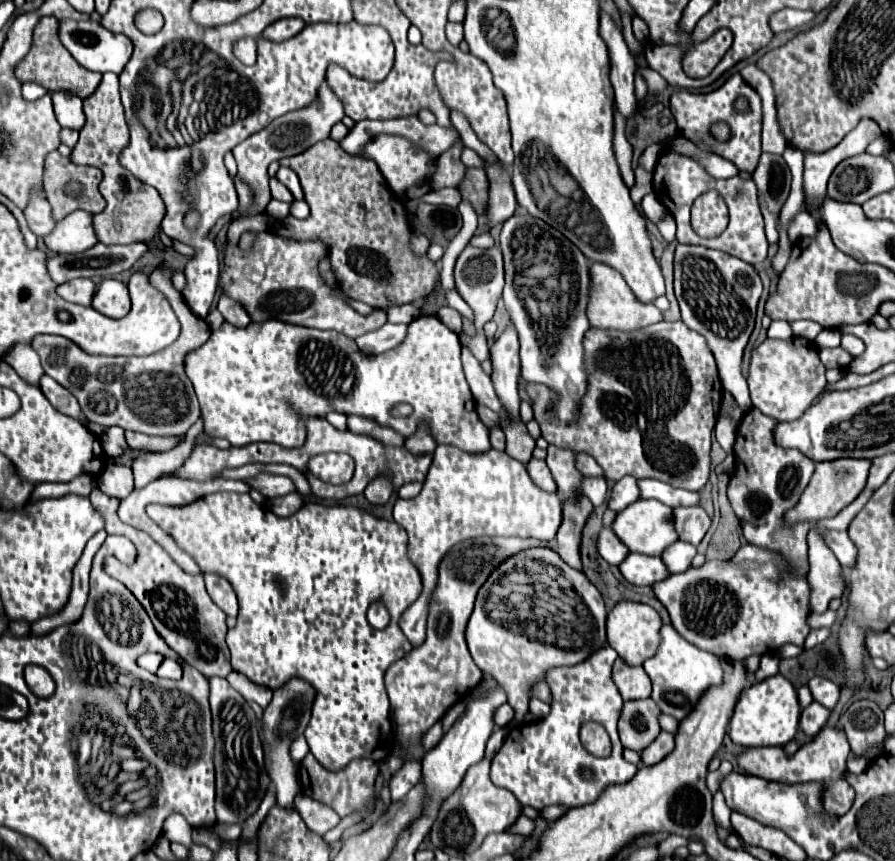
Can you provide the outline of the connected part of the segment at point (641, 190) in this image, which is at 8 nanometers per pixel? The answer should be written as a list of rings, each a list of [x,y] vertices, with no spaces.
[[[638,166],[634,170],[635,184],[630,189],[630,196],[636,205],[639,205],[646,194],[654,192],[653,175],[647,173],[642,167]]]

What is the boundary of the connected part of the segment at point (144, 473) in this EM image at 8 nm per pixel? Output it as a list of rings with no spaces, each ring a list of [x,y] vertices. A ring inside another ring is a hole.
[[[191,438],[181,442],[177,448],[169,452],[147,452],[133,460],[133,474],[135,474],[135,488],[143,488],[149,480],[159,478],[163,472],[177,470],[191,454]]]

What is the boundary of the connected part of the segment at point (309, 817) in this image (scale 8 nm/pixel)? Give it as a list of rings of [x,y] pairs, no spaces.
[[[305,794],[295,796],[294,807],[299,812],[299,816],[303,818],[303,822],[307,824],[307,828],[315,834],[325,834],[327,830],[335,828],[341,820],[329,806],[323,806],[321,802]]]

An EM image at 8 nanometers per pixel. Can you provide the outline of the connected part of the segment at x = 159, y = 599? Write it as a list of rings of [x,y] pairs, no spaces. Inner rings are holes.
[[[95,488],[91,492],[89,500],[103,514],[107,534],[127,536],[139,552],[135,564],[131,564],[131,566],[121,564],[115,556],[107,556],[103,562],[103,570],[111,578],[119,580],[121,584],[125,584],[131,590],[131,594],[141,602],[141,606],[149,614],[155,630],[163,636],[163,640],[169,644],[169,648],[173,648],[187,664],[195,666],[207,678],[211,678],[211,676],[223,676],[225,678],[233,670],[229,660],[227,660],[229,650],[225,644],[225,634],[227,634],[227,626],[233,628],[237,619],[225,616],[223,610],[219,610],[211,602],[201,574],[193,576],[193,574],[183,572],[167,556],[167,552],[161,550],[161,546],[157,542],[151,542],[149,534],[123,524],[115,512],[115,498],[109,498],[107,494],[103,494],[101,490]],[[225,618],[227,618],[226,624]]]

